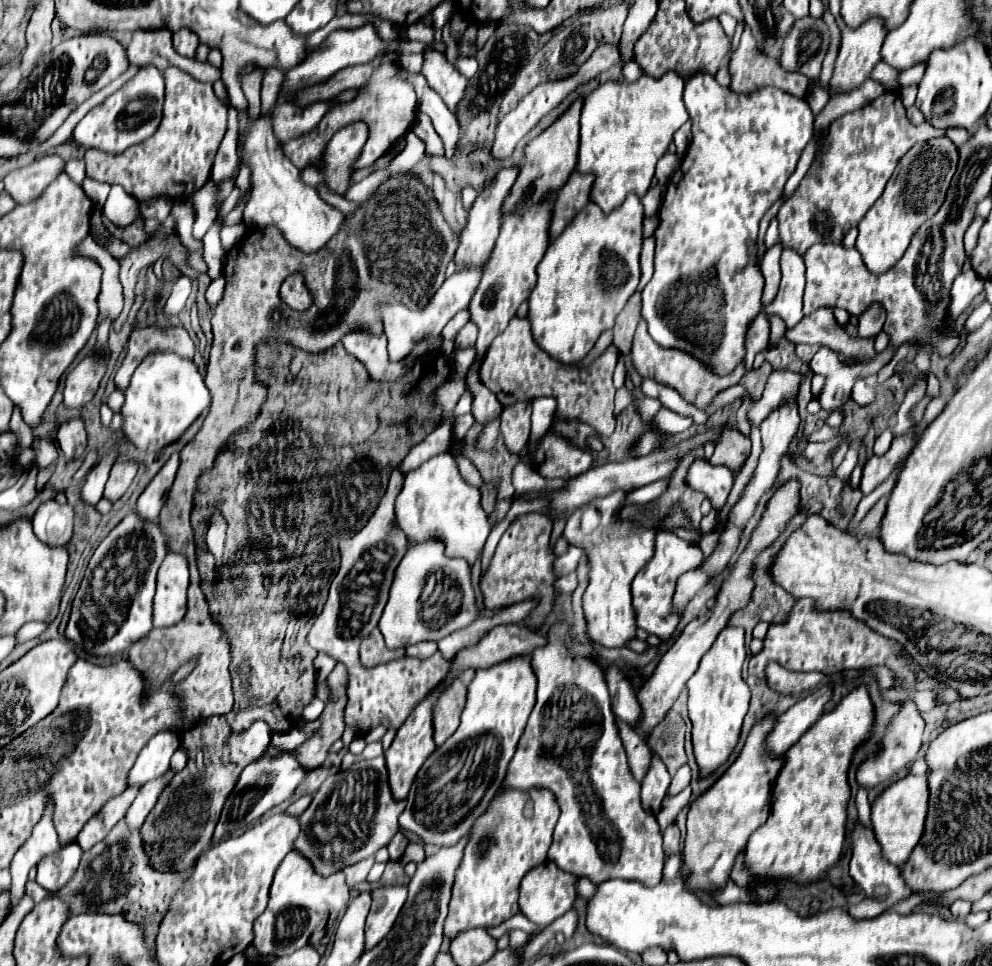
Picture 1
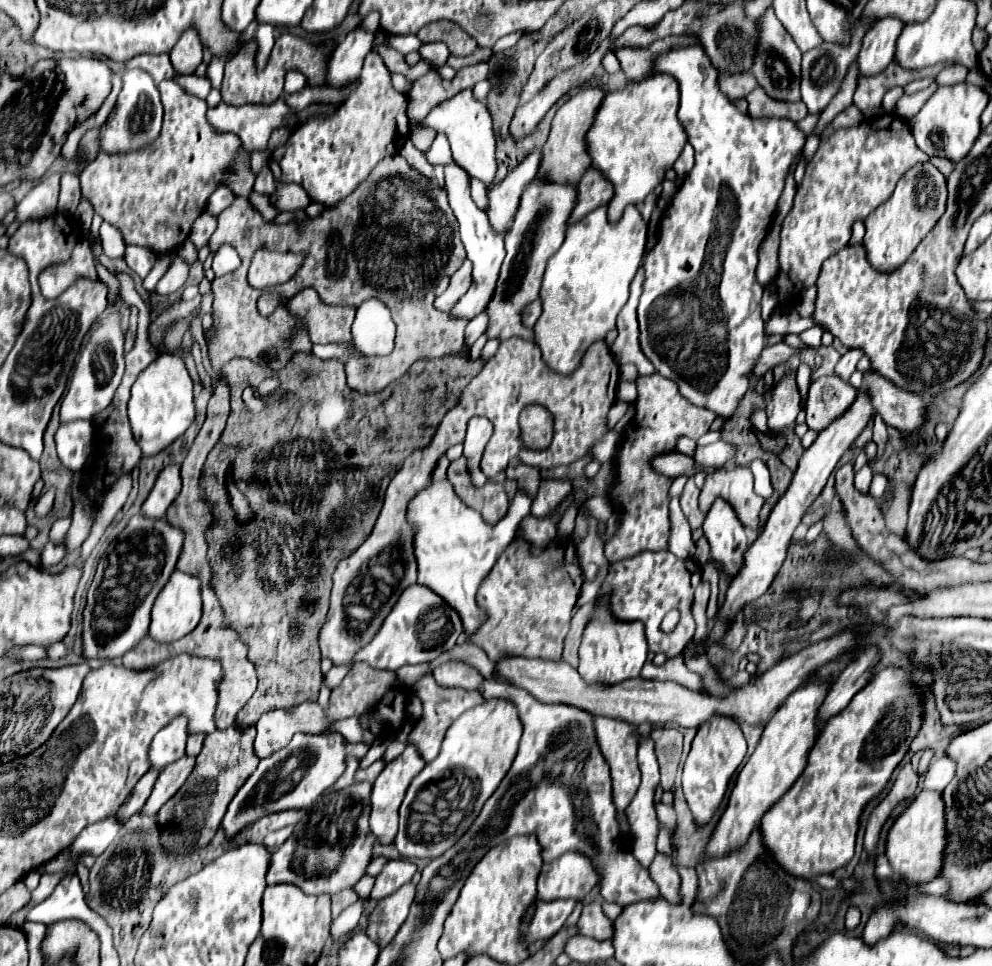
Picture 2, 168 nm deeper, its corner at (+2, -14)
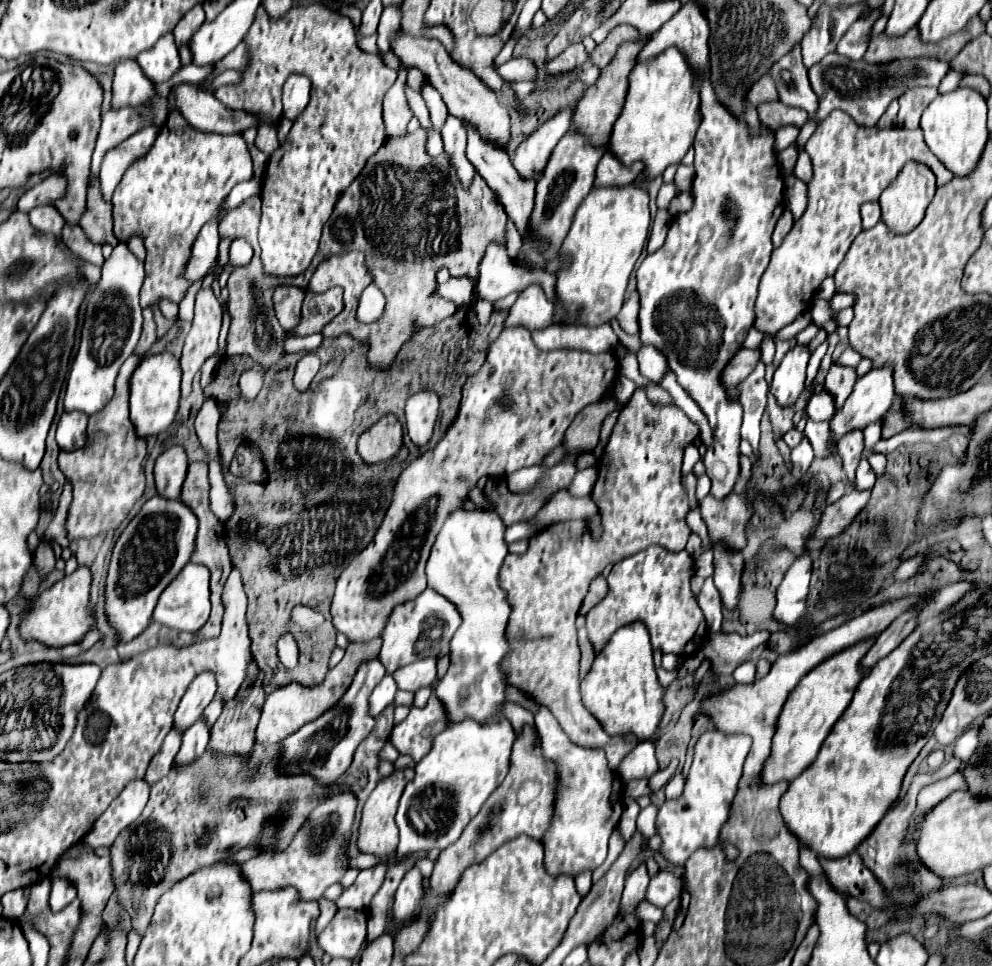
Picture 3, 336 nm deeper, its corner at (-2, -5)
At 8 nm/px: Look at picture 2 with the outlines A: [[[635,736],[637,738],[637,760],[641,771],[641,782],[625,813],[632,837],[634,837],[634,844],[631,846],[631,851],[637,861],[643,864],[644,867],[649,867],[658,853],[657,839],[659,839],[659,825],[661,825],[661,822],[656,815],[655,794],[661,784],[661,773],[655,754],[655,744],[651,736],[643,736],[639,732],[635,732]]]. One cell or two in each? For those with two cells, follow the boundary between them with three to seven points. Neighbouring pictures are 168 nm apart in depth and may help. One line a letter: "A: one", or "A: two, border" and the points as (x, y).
A: one

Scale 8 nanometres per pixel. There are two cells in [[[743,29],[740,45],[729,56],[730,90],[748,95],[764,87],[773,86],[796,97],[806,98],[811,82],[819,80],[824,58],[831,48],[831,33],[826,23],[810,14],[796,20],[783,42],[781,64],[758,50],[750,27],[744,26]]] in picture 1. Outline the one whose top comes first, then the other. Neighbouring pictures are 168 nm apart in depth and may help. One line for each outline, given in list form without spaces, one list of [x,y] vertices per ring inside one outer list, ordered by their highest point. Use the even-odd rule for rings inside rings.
[[[810,14],[798,19],[783,42],[781,66],[818,81],[823,61],[831,48],[831,33],[823,20]]]
[[[744,26],[744,33],[738,48],[731,52],[729,56],[729,73],[731,75],[730,90],[737,94],[751,94],[767,86],[773,86],[783,92],[791,93],[796,97],[806,98],[808,96],[809,86],[811,85],[809,77],[800,72],[787,72],[783,70],[781,64],[775,59],[761,53],[757,48],[756,39],[748,26]]]

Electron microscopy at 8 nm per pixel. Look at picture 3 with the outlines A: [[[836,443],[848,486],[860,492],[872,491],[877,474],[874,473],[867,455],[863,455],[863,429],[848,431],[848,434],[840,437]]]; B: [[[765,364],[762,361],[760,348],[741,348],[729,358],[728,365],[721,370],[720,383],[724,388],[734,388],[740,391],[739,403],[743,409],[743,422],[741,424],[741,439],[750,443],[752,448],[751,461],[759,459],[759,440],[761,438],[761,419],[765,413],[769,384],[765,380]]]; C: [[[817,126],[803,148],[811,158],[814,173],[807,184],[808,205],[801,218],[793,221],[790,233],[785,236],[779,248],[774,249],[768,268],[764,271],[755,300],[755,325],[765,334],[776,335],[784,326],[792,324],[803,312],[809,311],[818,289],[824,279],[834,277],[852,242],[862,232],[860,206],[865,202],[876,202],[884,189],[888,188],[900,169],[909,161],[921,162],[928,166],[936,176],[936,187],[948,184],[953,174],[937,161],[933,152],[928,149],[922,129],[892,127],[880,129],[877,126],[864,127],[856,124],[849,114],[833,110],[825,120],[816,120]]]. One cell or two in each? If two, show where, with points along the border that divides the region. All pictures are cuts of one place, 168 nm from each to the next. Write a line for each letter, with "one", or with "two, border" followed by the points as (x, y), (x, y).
A: two, border (863, 455), (854, 472), (852, 486)
B: two, border (760, 356), (751, 372), (737, 387)
C: one

